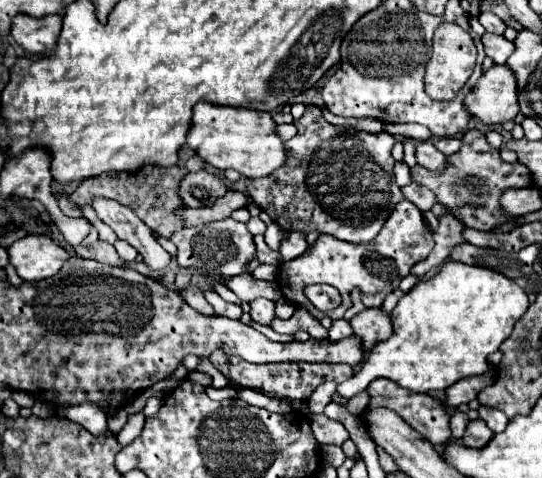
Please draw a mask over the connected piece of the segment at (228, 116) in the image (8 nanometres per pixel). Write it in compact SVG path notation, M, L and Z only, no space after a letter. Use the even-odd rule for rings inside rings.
M200 101L194 105L192 129L188 131L188 145L216 169L236 169L244 177L266 177L286 163L284 141L276 133L276 123L270 113L254 109L220 107Z

